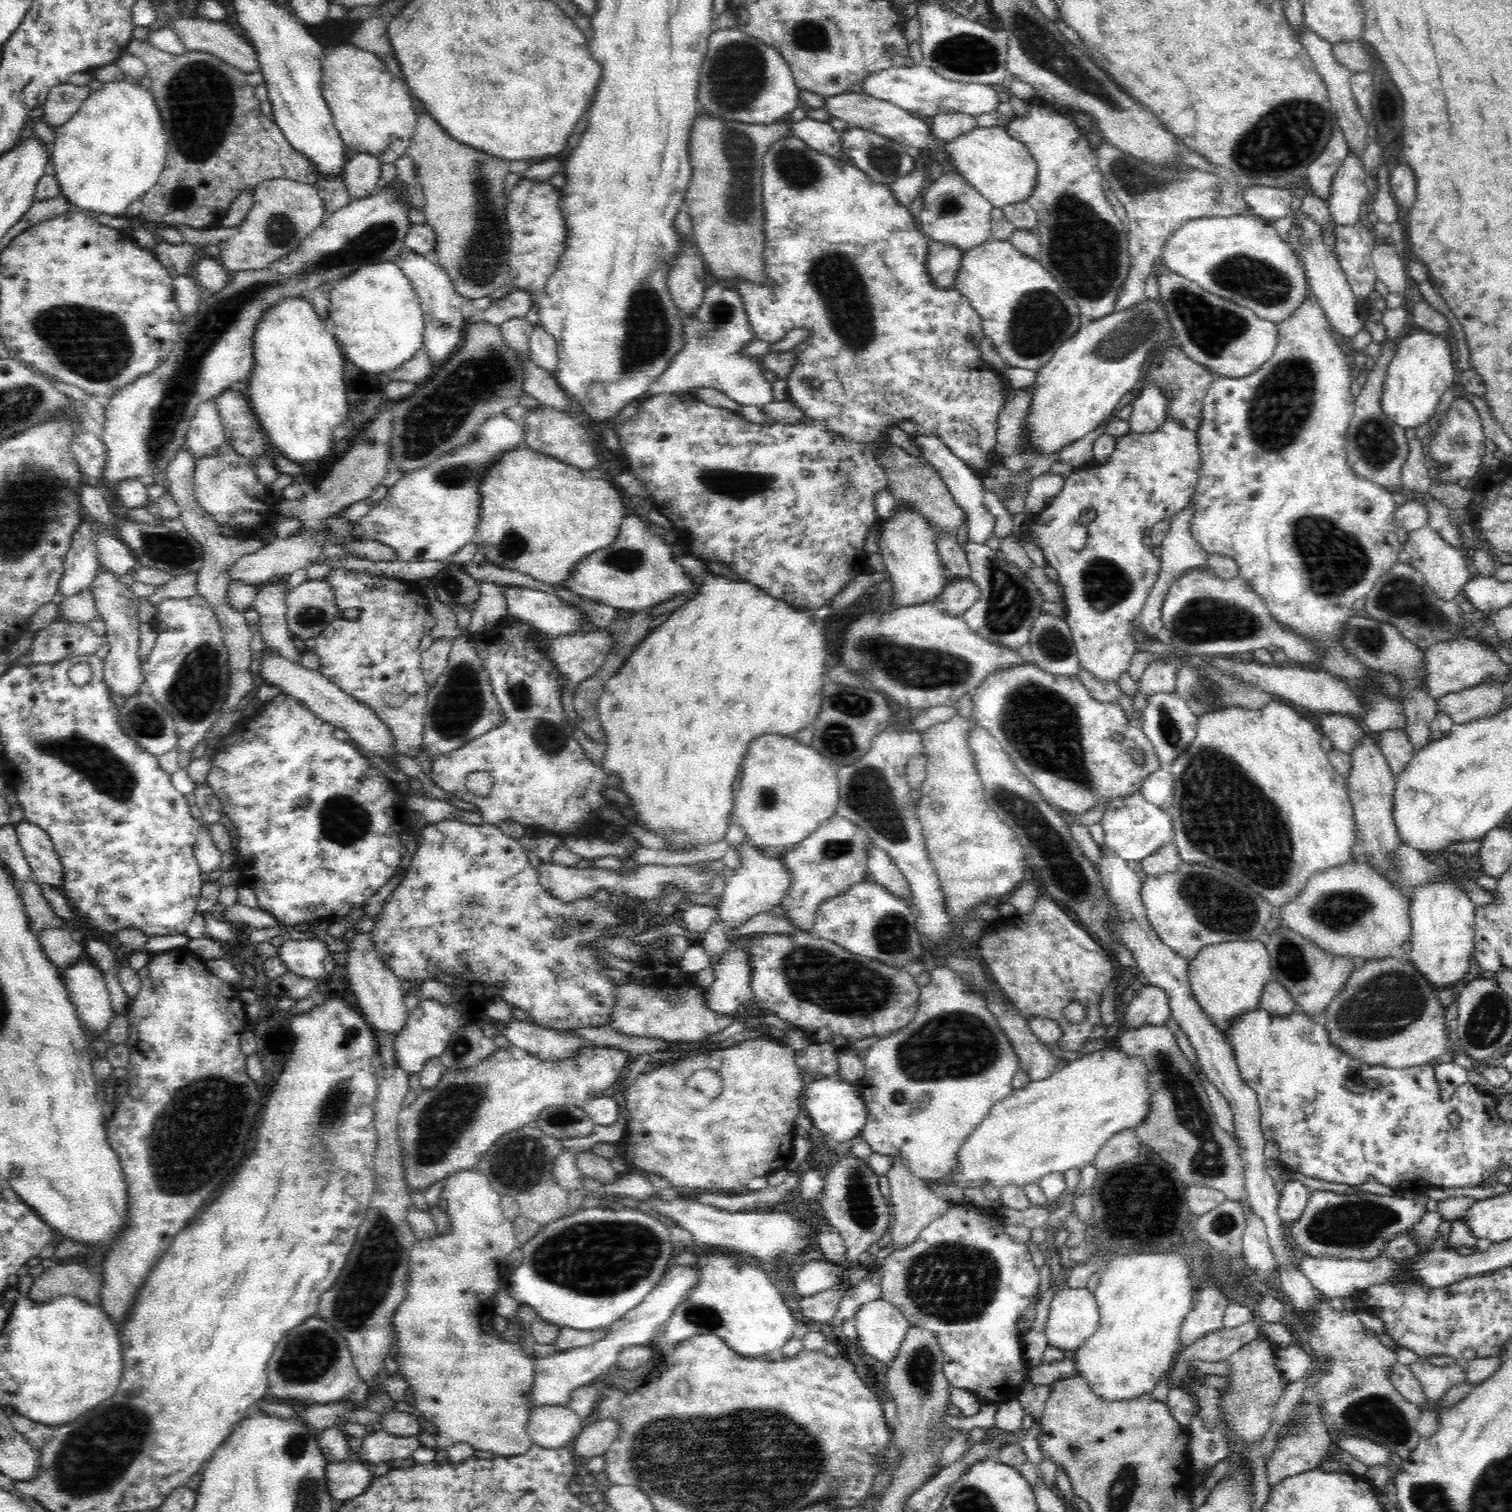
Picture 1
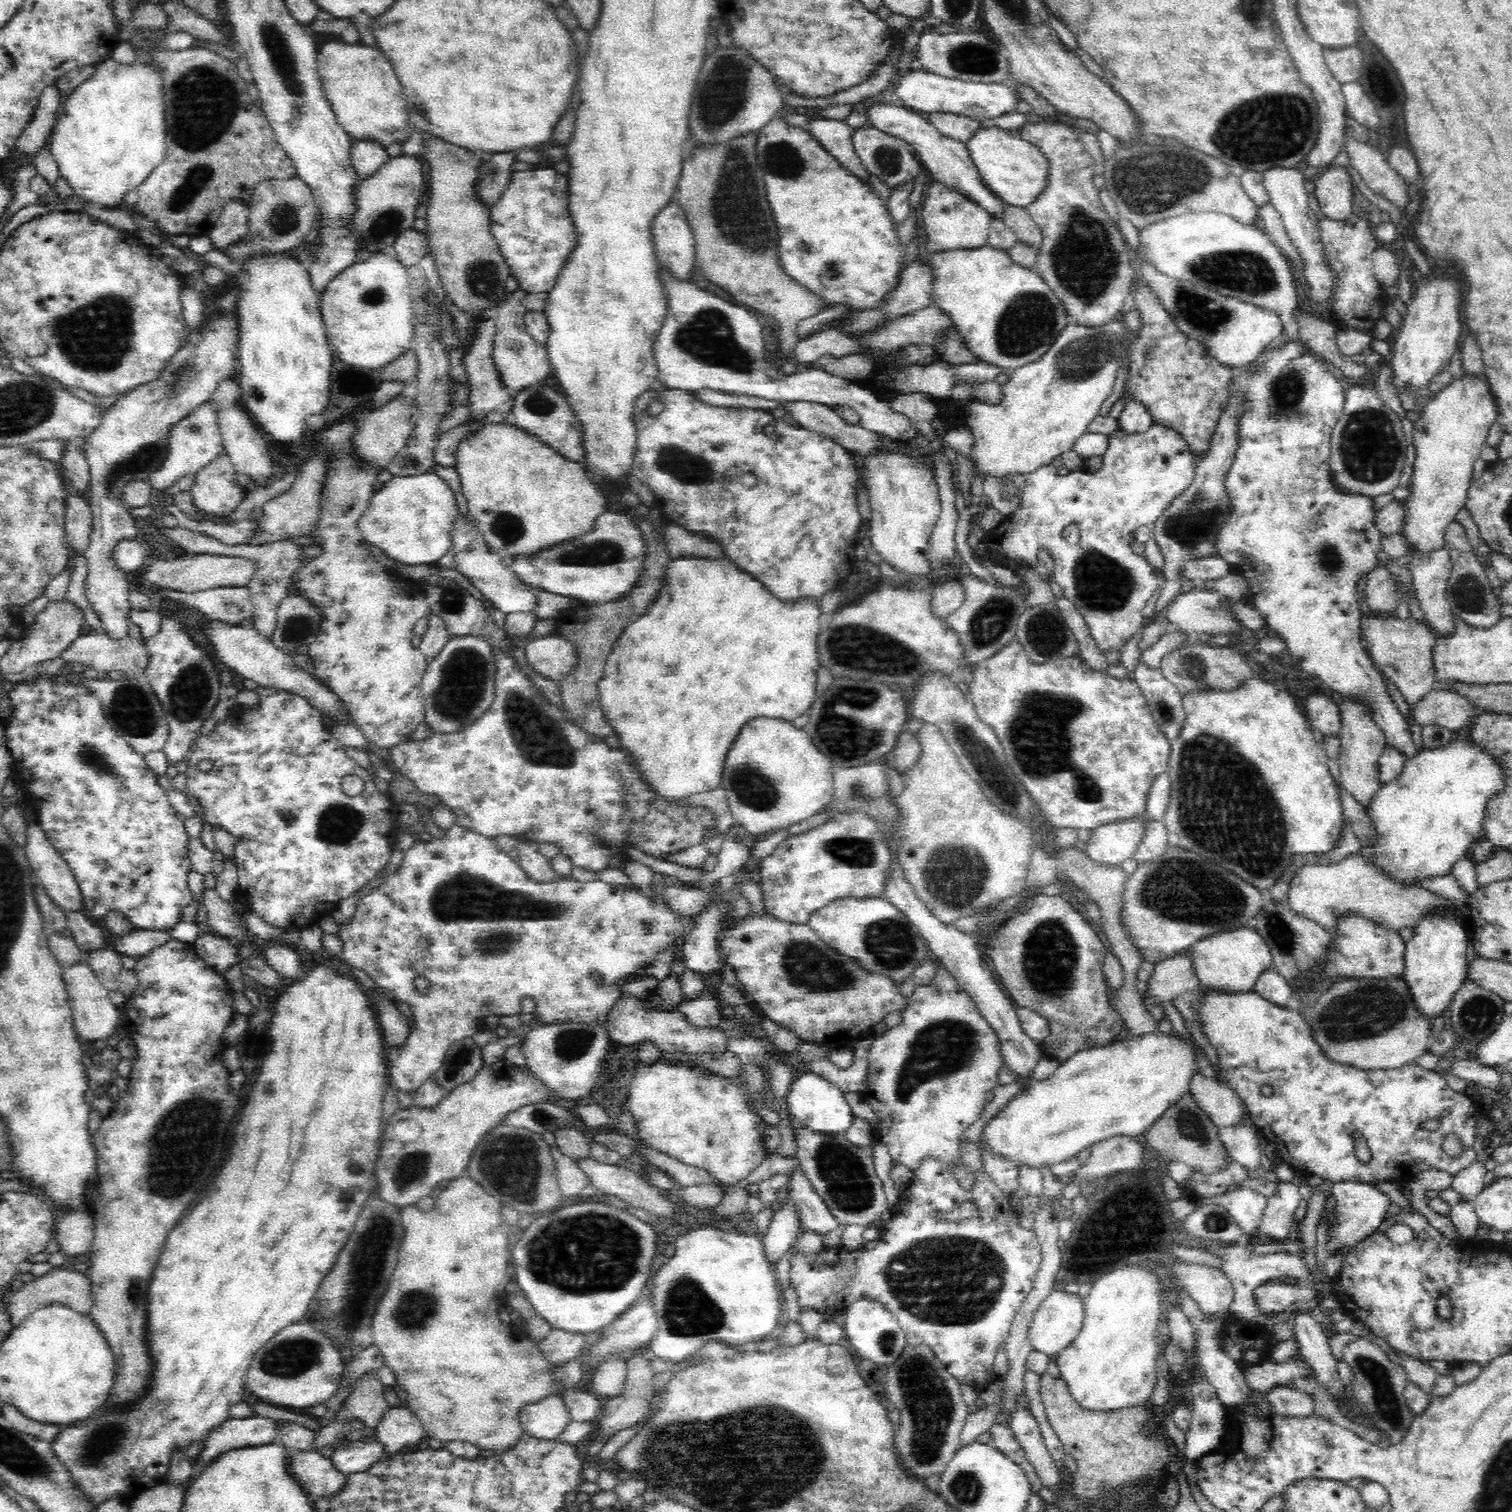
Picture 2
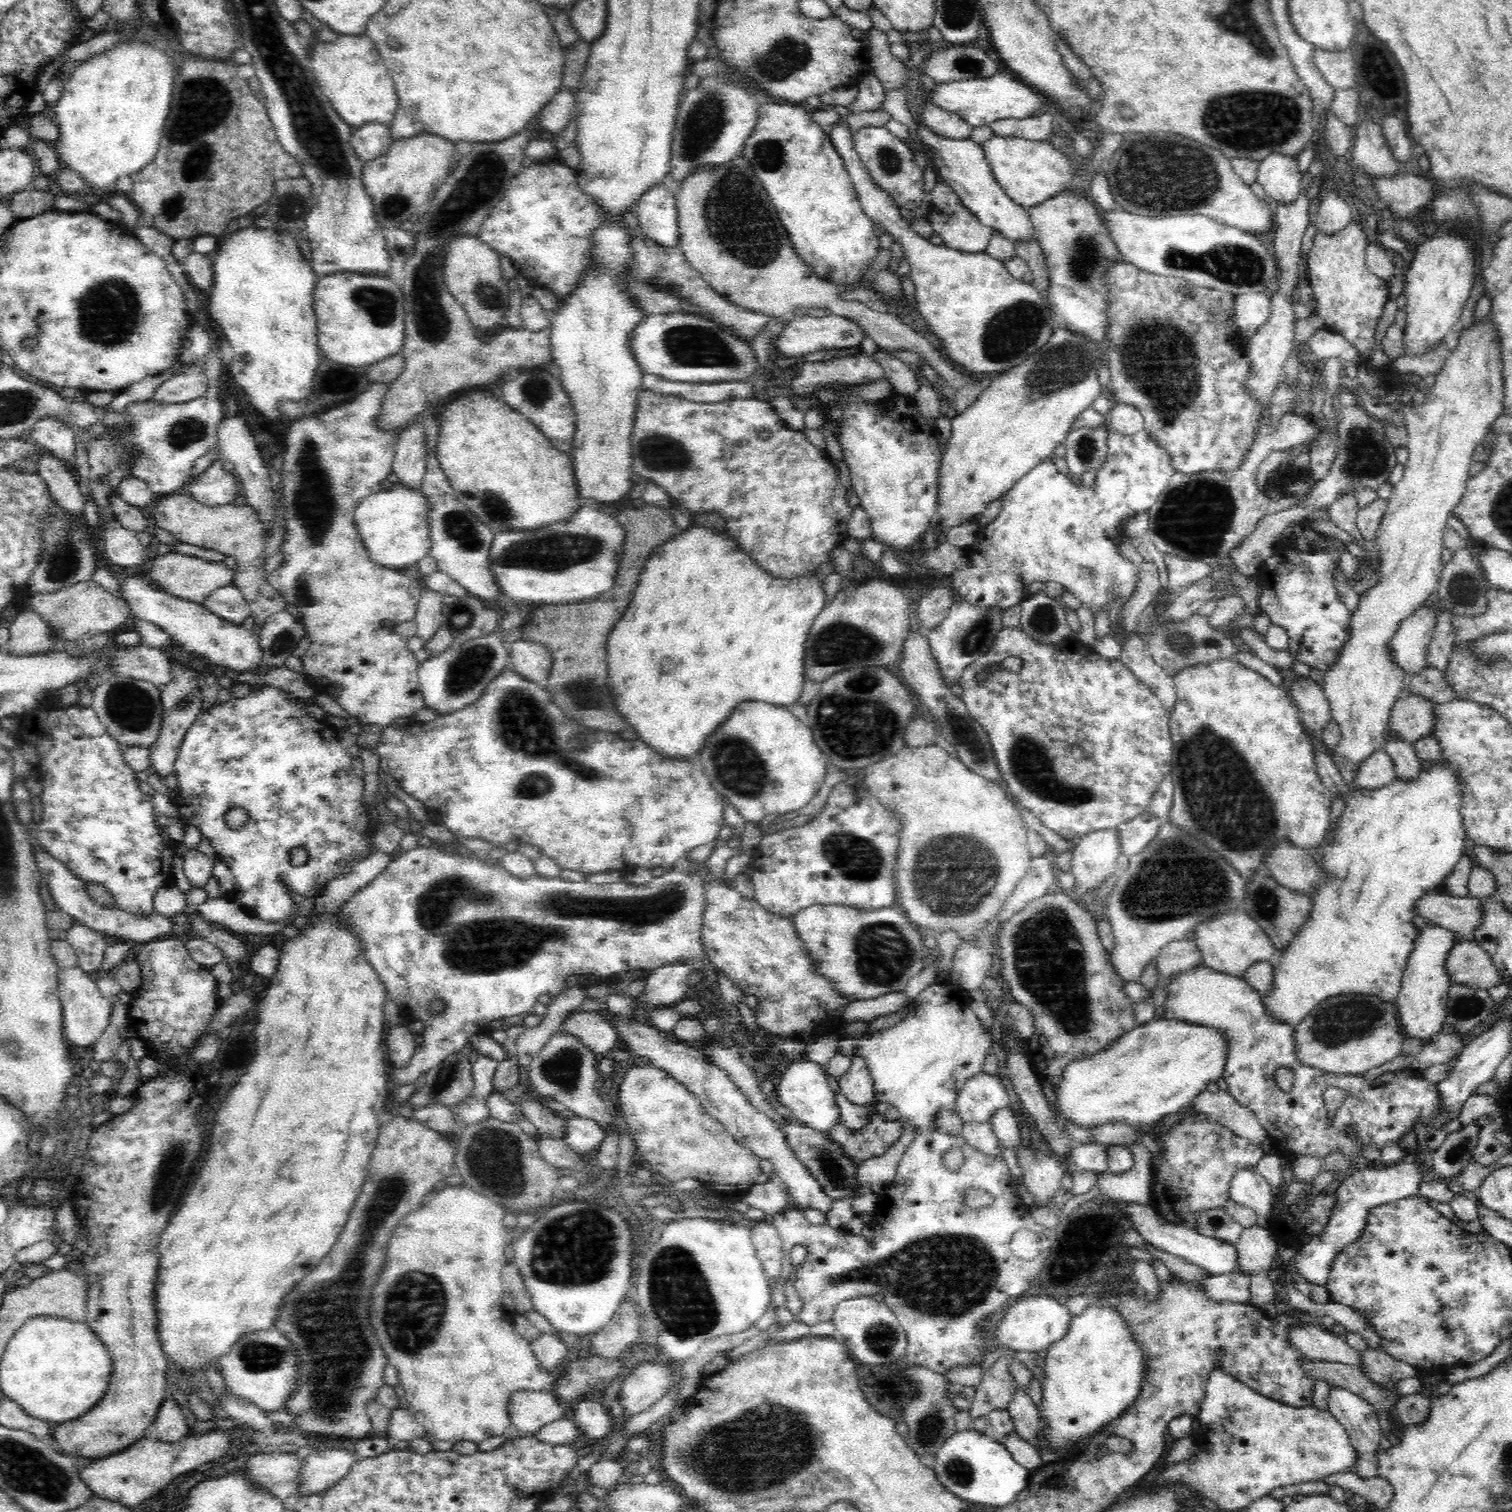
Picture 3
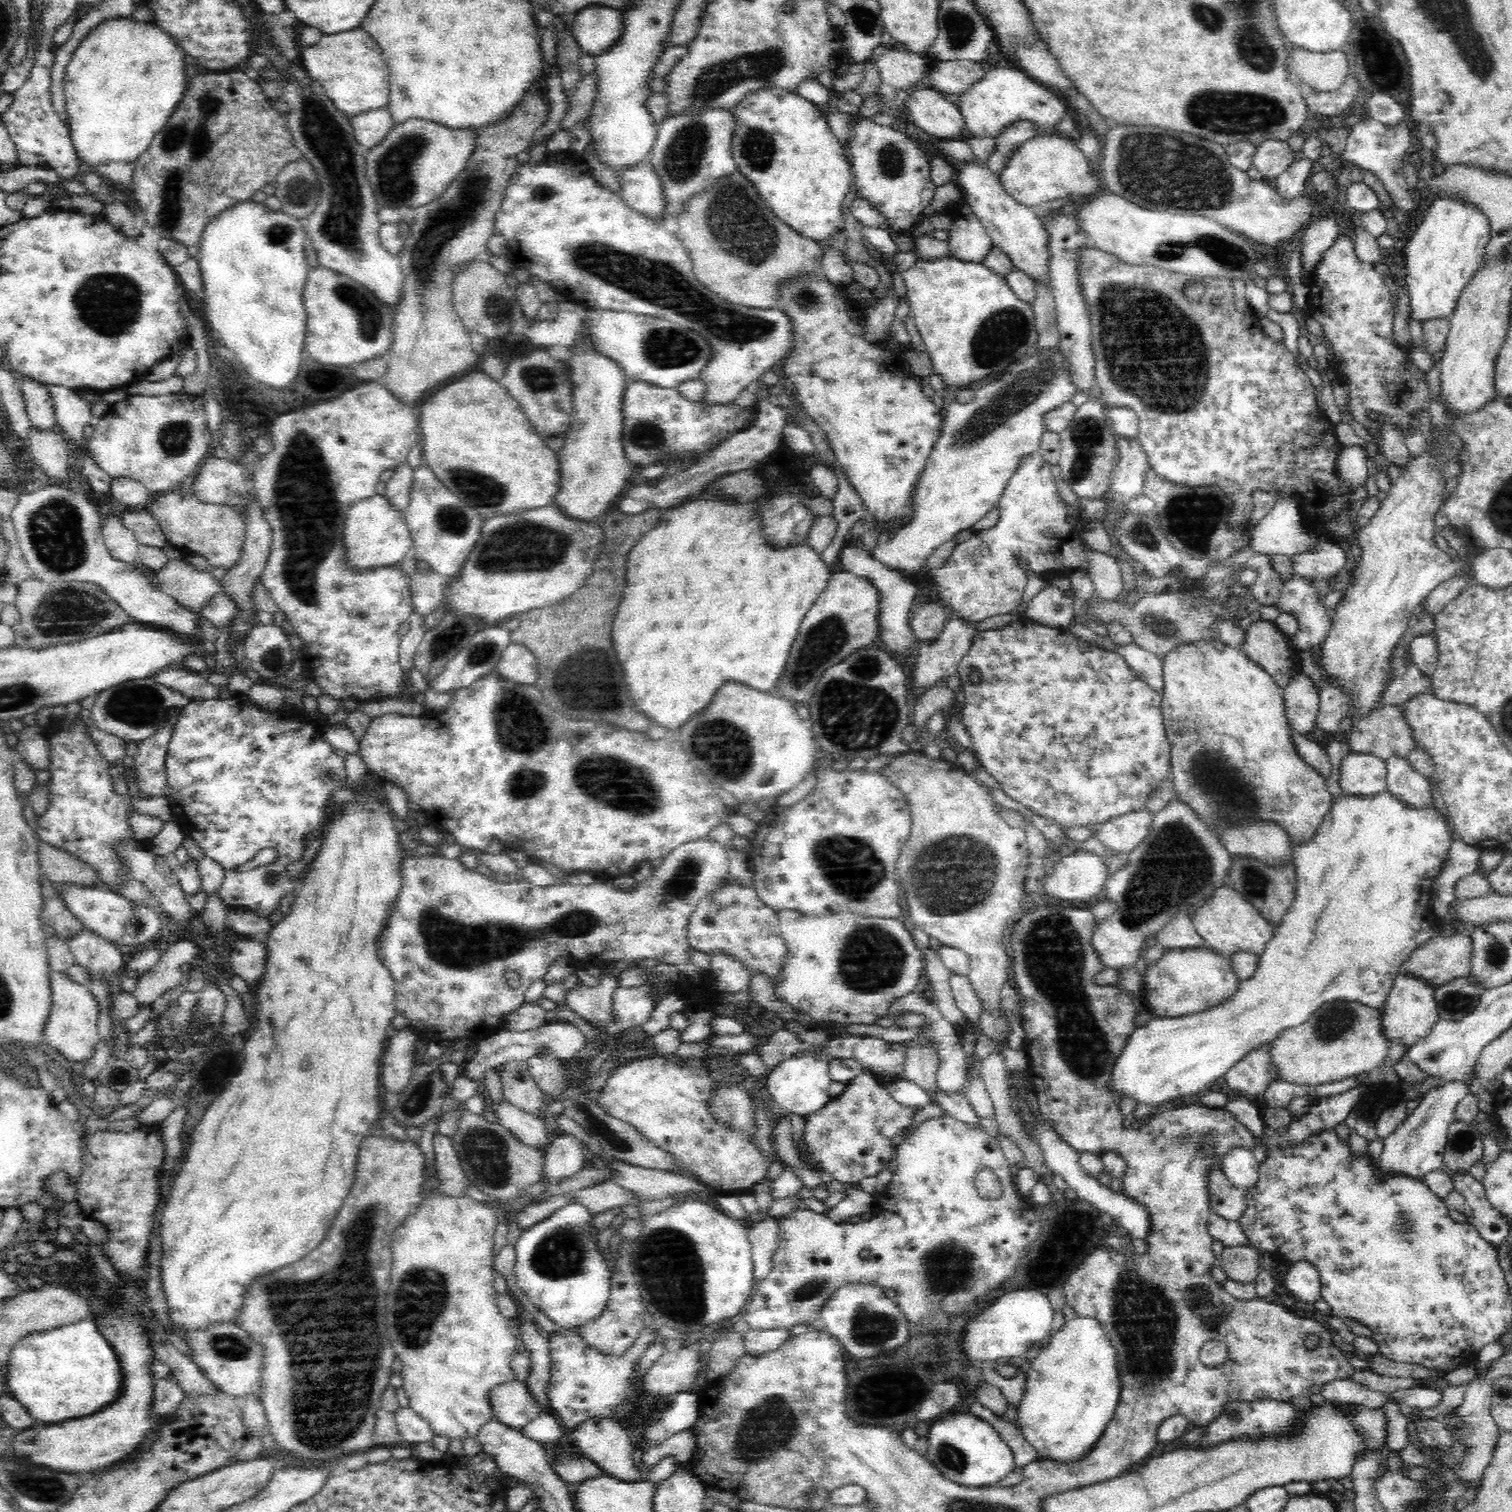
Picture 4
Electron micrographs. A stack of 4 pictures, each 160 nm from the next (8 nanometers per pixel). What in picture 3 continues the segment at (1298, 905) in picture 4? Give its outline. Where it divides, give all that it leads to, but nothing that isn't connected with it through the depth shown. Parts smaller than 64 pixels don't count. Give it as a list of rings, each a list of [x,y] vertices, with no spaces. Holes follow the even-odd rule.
[[[1443,760],[1432,762],[1430,768],[1422,770],[1413,779],[1396,779],[1394,782],[1377,789],[1353,788],[1346,801],[1345,810],[1339,818],[1339,826],[1334,835],[1327,835],[1325,842],[1310,848],[1312,857],[1316,859],[1323,870],[1327,872],[1327,882],[1317,887],[1312,896],[1313,908],[1310,921],[1306,921],[1299,931],[1297,938],[1289,945],[1288,951],[1284,955],[1277,955],[1274,962],[1274,984],[1272,992],[1268,996],[1262,996],[1267,1012],[1275,1017],[1275,1021],[1290,1023],[1293,1027],[1300,1024],[1304,1018],[1311,1014],[1325,998],[1336,996],[1337,994],[1374,994],[1382,997],[1387,1002],[1395,1002],[1397,994],[1400,992],[1402,978],[1414,948],[1414,940],[1420,936],[1420,929],[1417,928],[1412,919],[1416,916],[1416,902],[1426,894],[1432,892],[1432,888],[1439,888],[1442,882],[1455,870],[1456,863],[1460,856],[1464,854],[1463,844],[1466,842],[1466,827],[1462,822],[1462,785],[1464,781],[1458,779],[1456,771],[1448,767],[1448,763]],[[1169,1019],[1154,1020],[1138,1025],[1119,1036],[1110,1046],[1086,1058],[1068,1063],[1055,1088],[1056,1107],[1053,1117],[1062,1125],[1068,1120],[1078,1128],[1094,1128],[1108,1122],[1126,1122],[1142,1128],[1158,1127],[1168,1118],[1186,1111],[1200,1091],[1209,1082],[1223,1076],[1228,1058],[1228,1045],[1219,1030],[1198,1026],[1190,1022]]]

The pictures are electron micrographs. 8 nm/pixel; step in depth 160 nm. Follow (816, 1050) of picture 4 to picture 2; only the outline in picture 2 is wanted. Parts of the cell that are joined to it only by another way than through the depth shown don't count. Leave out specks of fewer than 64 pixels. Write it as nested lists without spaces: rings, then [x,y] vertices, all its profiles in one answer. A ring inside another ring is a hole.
[[[938,965],[935,968],[933,981],[928,985],[913,987],[911,992],[908,993],[908,997],[909,1002],[903,1012],[903,1018],[900,1024],[892,1026],[892,1028],[888,1029],[880,1037],[875,1037],[872,1046],[869,1046],[867,1054],[869,1065],[866,1088],[860,1092],[860,1096],[864,1102],[870,1104],[870,1108],[876,1114],[877,1125],[872,1126],[875,1142],[877,1141],[882,1143],[882,1145],[886,1145],[894,1164],[904,1164],[904,1166],[907,1166],[912,1171],[916,1170],[922,1164],[924,1158],[929,1157],[941,1160],[941,1162],[953,1166],[953,1173],[956,1180],[961,1183],[962,1188],[970,1190],[970,1188],[974,1188],[974,1177],[970,1176],[968,1171],[962,1167],[964,1164],[960,1158],[961,1144],[958,1143],[958,1140],[965,1133],[965,1130],[968,1130],[968,1127],[972,1126],[972,1123],[980,1120],[980,1114],[982,1114],[986,1102],[992,1099],[992,1092],[995,1092],[996,1087],[999,1086],[998,1076],[1000,1070],[1005,1066],[1004,1057],[1002,1057],[1002,1053],[1000,1052],[1000,1039],[998,1038],[998,1033],[992,1028],[992,1025],[979,1012],[972,997],[965,990],[962,990],[962,987],[956,982],[955,977],[945,967]]]

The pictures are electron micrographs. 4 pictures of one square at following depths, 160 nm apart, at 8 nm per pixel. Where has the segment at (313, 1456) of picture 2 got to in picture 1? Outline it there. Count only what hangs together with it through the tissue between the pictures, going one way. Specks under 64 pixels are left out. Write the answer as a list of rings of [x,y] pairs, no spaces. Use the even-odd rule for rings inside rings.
[[[362,1461],[328,1462],[326,1479],[328,1491],[337,1504],[364,1495],[372,1485],[373,1469]]]

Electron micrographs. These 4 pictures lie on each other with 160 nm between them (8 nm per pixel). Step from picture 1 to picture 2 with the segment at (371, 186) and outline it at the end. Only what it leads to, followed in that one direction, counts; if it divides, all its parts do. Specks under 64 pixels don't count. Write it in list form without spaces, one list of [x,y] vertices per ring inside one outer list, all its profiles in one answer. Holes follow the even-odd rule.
[[[373,140],[354,141],[351,150],[352,166],[359,180],[366,180],[380,170],[384,162],[388,162],[386,146]]]

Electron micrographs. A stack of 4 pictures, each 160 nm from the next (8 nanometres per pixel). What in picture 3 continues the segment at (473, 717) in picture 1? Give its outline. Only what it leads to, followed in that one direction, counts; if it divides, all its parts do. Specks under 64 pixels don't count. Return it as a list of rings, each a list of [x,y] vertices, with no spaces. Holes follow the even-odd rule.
[[[495,632],[490,636],[467,640],[459,647],[452,647],[430,656],[419,666],[418,672],[425,707],[446,716],[474,704],[484,694],[488,684],[509,668],[507,647],[501,635]]]

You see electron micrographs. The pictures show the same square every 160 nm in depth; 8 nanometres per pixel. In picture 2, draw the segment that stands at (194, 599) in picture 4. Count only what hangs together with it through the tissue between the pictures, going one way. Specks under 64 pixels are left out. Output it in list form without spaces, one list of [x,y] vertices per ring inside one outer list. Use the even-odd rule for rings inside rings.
[[[187,553],[174,560],[150,559],[143,577],[150,588],[200,592],[220,587],[247,587],[256,574],[256,561],[244,557]]]

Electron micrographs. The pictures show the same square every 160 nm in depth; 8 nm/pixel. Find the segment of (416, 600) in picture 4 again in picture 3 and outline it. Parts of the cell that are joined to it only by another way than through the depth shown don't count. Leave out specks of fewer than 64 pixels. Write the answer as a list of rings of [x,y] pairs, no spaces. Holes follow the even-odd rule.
[[[424,587],[420,602],[416,606],[417,635],[428,644],[428,640],[438,632],[443,622],[443,602],[441,593]]]

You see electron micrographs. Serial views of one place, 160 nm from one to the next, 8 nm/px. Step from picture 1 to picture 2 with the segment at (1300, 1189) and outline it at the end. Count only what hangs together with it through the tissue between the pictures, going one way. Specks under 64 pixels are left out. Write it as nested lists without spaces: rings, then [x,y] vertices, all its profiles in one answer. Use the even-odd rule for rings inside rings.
[[[1279,1181],[1277,1192],[1267,1202],[1260,1224],[1260,1234],[1269,1235],[1280,1242],[1288,1240],[1294,1224],[1294,1214],[1300,1206],[1299,1185],[1295,1181]]]

